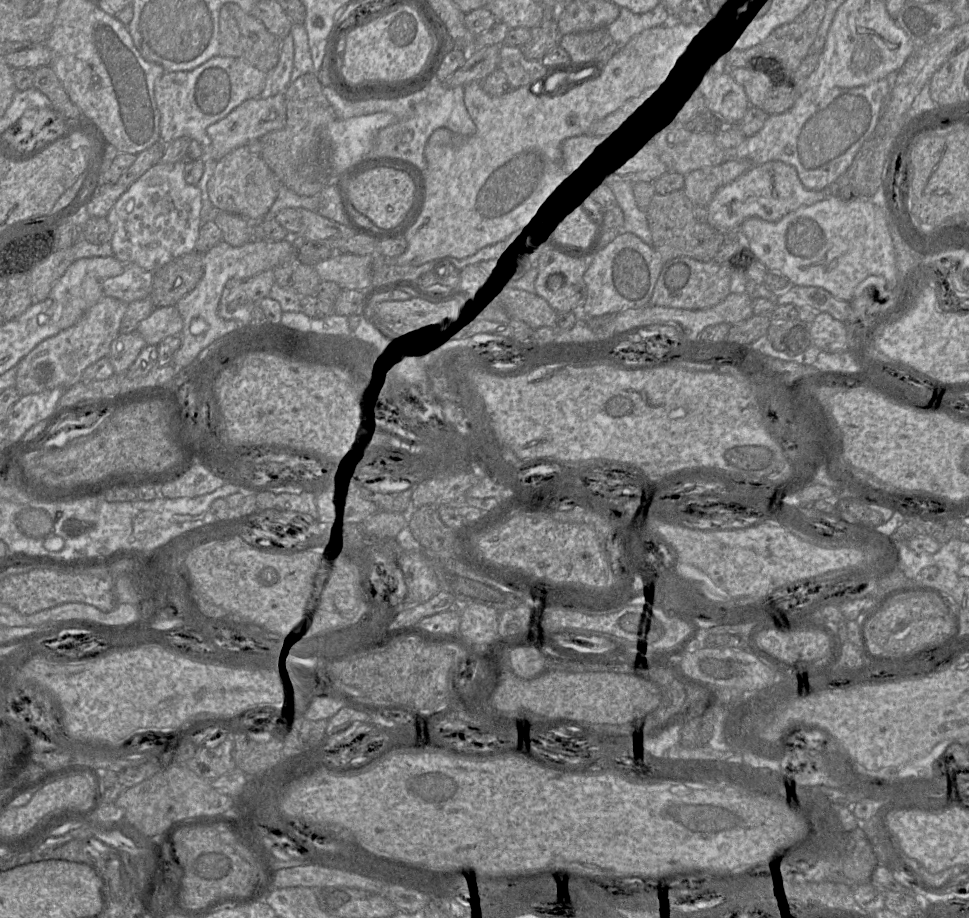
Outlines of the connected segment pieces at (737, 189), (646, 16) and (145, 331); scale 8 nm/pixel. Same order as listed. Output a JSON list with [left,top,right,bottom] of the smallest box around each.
[[707,160,832,231],[606,3,670,47],[137,306,183,346]]

